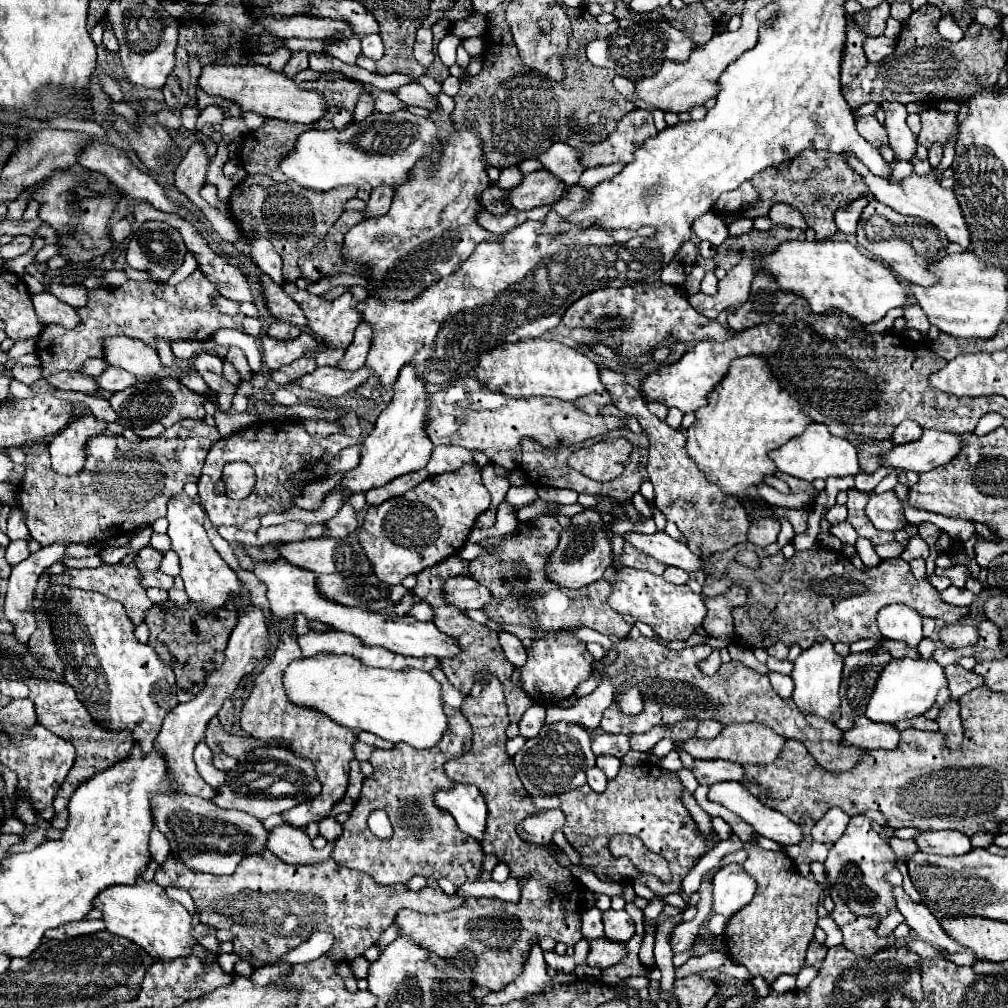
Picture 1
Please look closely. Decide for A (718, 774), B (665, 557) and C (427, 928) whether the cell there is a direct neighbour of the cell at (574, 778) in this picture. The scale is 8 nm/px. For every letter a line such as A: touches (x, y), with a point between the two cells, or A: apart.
A: apart
B: apart
C: touches (519, 779)

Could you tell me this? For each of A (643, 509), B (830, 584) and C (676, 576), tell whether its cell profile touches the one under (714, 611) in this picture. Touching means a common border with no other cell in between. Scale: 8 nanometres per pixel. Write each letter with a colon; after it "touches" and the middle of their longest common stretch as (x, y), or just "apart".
A: apart
B: touches (733, 622)
C: apart

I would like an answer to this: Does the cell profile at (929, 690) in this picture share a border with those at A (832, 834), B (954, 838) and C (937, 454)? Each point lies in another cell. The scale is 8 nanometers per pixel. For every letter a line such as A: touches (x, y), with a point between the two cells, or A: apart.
A: apart
B: apart
C: apart

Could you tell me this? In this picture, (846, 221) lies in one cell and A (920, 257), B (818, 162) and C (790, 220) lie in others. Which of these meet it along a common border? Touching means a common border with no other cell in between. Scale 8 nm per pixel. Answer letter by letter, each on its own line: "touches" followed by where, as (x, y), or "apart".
A: touches (859, 217)
B: touches (840, 207)
C: apart

